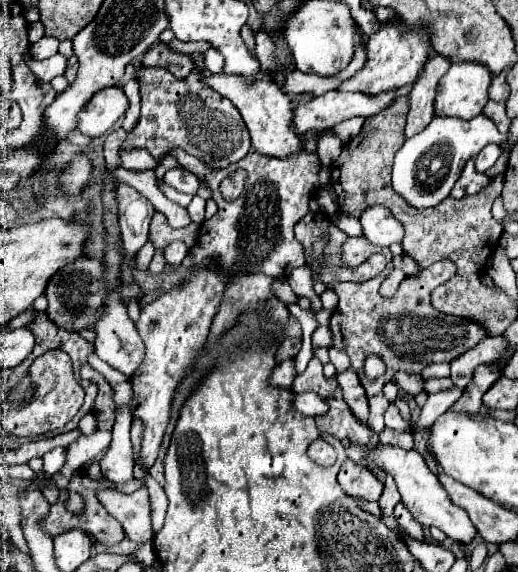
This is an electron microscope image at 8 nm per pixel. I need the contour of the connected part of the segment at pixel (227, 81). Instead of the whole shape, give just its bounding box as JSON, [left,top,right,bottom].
[192,54,304,158]

